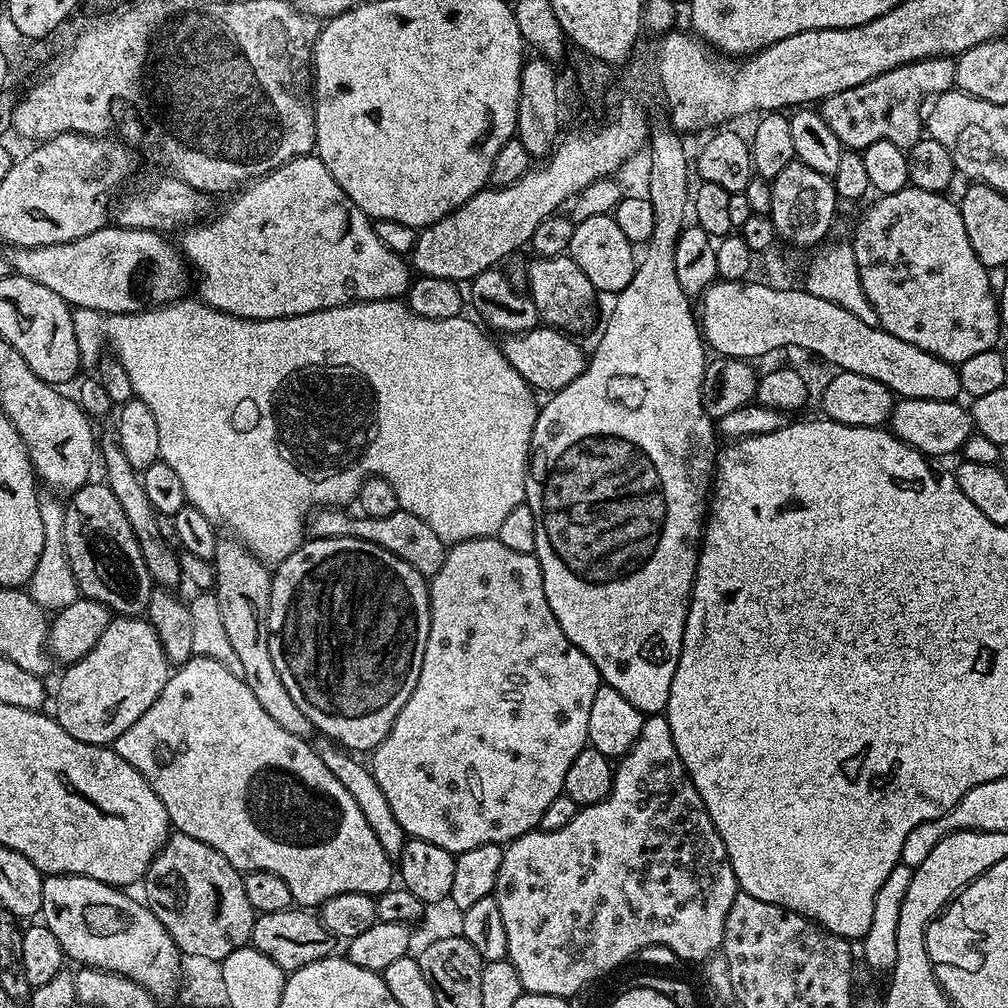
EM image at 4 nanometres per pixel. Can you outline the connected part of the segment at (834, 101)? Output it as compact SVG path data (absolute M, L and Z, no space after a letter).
M932 56L929 60L898 66L878 78L870 78L870 82L862 82L862 86L850 86L850 90L842 90L842 94L823 100L818 111L830 130L838 134L845 149L863 150L866 146L874 146L874 142L894 142L894 146L907 150L925 135L922 109L926 101L953 91L955 83L956 60Z

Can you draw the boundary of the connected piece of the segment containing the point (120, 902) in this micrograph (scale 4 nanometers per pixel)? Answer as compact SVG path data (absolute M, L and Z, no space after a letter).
M45 876L44 885L42 886L42 906L40 907L43 923L54 934L54 938L58 938L58 946L62 946L65 957L69 961L77 960L77 965L86 968L100 968L103 972L116 972L119 976L125 976L134 982L138 982L147 992L151 992L156 998L168 996L172 991L177 991L178 981L182 976L182 964L180 966L182 953L176 947L174 938L170 938L166 926L162 926L162 922L158 922L158 918L154 918L154 914L149 910L147 903L141 902L139 899L136 901L134 897L127 896L124 892L127 891L121 890L119 887L111 884L103 884L94 878L86 878L85 876Z

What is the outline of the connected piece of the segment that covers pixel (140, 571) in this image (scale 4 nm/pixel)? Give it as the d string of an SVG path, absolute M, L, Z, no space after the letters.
M89 482L71 493L64 514L65 552L73 568L81 597L102 602L109 613L116 616L143 617L148 610L150 594L154 587L152 575L148 572L138 550L138 538L118 506L118 498L108 489L107 483Z

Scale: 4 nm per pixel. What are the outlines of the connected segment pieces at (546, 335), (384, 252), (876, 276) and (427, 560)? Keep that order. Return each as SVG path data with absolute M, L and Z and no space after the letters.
M537 326L528 332L514 332L505 335L501 340L504 341L499 341L498 347L510 362L510 366L514 366L514 370L518 370L518 374L522 374L528 387L537 393L561 392L585 370L586 352L583 352L572 341L575 339L569 333L561 329L551 326Z
M315 154L295 156L293 160L278 166L270 174L241 187L232 198L233 200L217 216L215 213L207 222L201 222L183 233L182 255L194 269L195 275L196 272L200 275L200 296L204 299L201 301L207 307L217 308L218 311L231 316L241 316L243 320L277 320L302 314L314 314L327 308L337 308L343 304L354 304L362 300L400 300L407 293L410 283L409 261L394 250L382 246L373 221L344 193L342 186L338 186L338 182L334 182L334 174L330 174L330 170L326 170L326 166L320 161L319 156Z
M911 186L898 190L898 194L877 195L876 201L865 210L850 243L858 262L862 290L870 306L874 306L874 314L878 314L880 327L927 354L958 366L973 354L996 348L1002 325L998 296L991 292L988 269L978 262L974 246L970 246L970 234L966 234L959 203L948 198Z
M321 506L309 515L306 521L306 532L313 540L353 536L362 538L366 542L374 542L374 546L382 546L382 550L390 550L390 554L414 566L414 570L418 570L426 578L442 570L446 551L444 539L434 534L434 530L430 530L430 526L422 522L422 518L414 518L414 514L403 510L390 514L387 518L370 518L363 514L356 514L352 520L351 514L343 507Z

